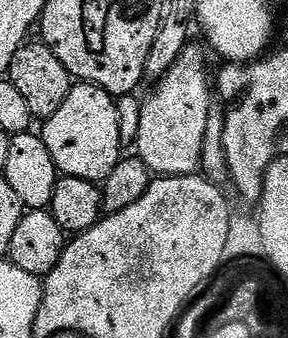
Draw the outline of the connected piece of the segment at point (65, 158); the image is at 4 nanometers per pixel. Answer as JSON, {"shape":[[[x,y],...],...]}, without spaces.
{"shape":[[[75,84],[60,111],[41,126],[40,135],[48,147],[48,155],[52,155],[52,163],[56,163],[59,174],[64,177],[102,183],[124,157],[118,102],[100,85]]]}

